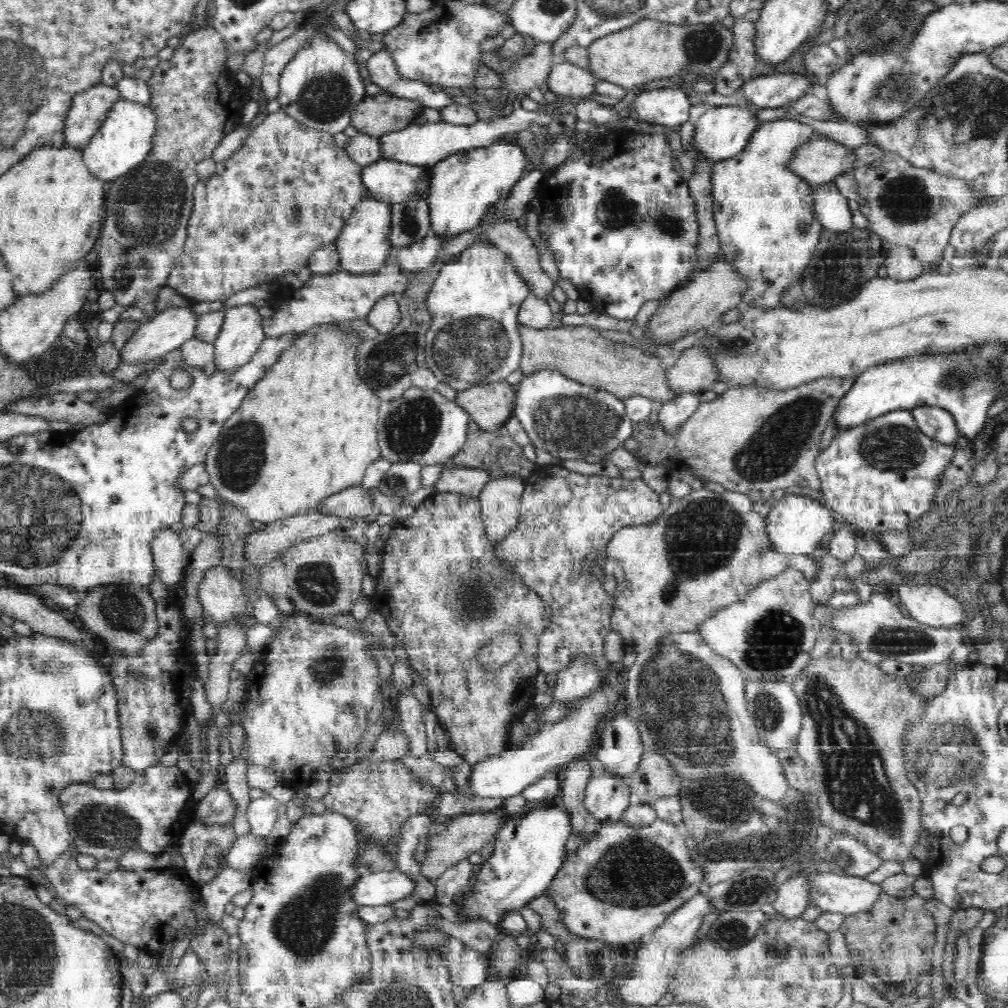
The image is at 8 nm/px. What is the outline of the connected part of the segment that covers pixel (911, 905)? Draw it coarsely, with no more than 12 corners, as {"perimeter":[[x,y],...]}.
{"perimeter":[[881,892],[845,915],[848,950],[889,985],[932,968],[936,919]]}

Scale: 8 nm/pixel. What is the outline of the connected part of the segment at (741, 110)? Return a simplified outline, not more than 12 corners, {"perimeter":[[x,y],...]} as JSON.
{"perimeter":[[747,105],[707,107],[695,124],[697,160],[748,147],[763,121]]}

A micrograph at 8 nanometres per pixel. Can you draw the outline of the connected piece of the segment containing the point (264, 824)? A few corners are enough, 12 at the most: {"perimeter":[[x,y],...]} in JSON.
{"perimeter":[[270,794],[249,802],[246,816],[254,836],[267,838],[278,818]]}

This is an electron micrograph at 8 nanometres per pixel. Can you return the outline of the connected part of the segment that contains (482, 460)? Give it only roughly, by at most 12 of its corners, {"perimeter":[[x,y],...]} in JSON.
{"perimeter":[[474,421],[449,464],[479,468],[494,479],[526,479],[526,459],[505,425],[485,431]]}

